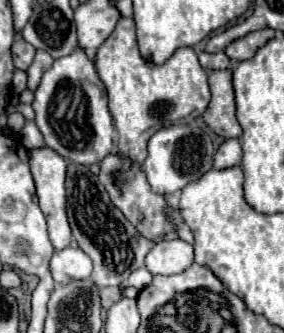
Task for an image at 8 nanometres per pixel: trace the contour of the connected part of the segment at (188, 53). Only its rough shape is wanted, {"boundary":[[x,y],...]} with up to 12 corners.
{"boundary":[[133,18],[95,58],[123,158],[143,162],[163,126],[201,116],[207,72],[193,48],[155,66]]}

